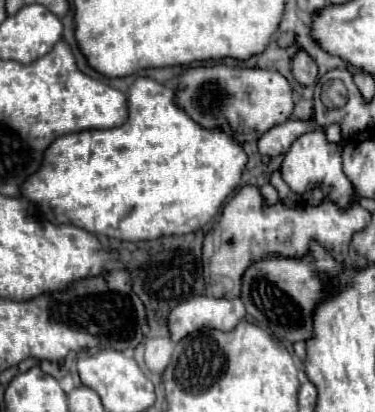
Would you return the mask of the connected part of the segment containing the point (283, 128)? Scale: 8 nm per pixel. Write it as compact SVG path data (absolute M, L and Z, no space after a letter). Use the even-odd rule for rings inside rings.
M288 119L286 123L280 123L272 127L268 133L264 133L258 141L258 151L268 157L282 155L290 149L290 145L304 133L316 129L314 121L300 121L300 119Z

